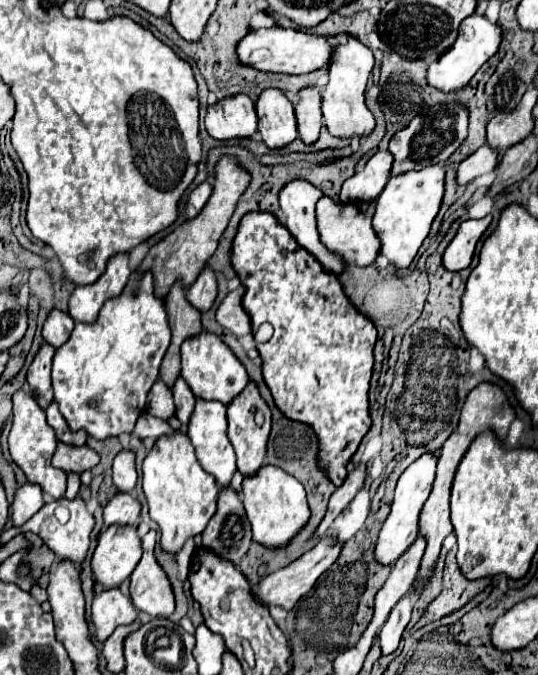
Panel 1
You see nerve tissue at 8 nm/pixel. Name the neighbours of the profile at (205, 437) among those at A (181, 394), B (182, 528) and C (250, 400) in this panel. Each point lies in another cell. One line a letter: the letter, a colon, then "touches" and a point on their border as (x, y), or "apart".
A: touches (192, 411)
B: touches (200, 463)
C: touches (228, 438)

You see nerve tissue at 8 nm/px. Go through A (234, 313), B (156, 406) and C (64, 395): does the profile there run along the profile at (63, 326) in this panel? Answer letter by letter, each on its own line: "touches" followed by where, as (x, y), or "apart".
A: apart
B: apart
C: touches (68, 337)

